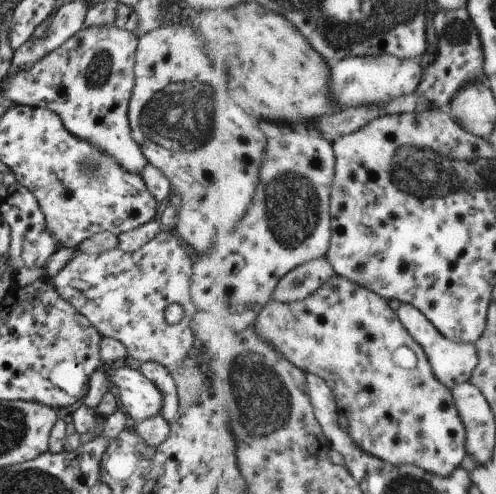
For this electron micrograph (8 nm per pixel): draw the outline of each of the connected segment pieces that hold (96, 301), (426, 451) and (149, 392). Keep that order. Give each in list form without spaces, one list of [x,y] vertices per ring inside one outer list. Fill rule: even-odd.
[[[161,229],[150,242],[131,253],[116,248],[98,254],[86,254],[80,250],[71,254],[72,260],[52,278],[53,285],[64,300],[68,300],[80,314],[86,316],[102,338],[111,338],[124,344],[128,350],[126,356],[132,356],[140,362],[158,362],[169,371],[181,368],[186,363],[186,354],[195,354],[196,348],[192,348],[192,344],[196,340],[192,330],[193,322],[200,317],[200,313],[192,302],[190,292],[193,261],[169,230]],[[172,303],[182,306],[184,316],[171,325],[165,321],[164,312]]]
[[[340,275],[306,300],[290,305],[272,300],[260,314],[255,328],[260,337],[274,344],[290,362],[328,381],[336,392],[340,411],[348,416],[350,436],[364,452],[394,466],[414,464],[438,476],[452,476],[461,468],[468,456],[468,428],[456,404],[454,389],[440,382],[424,346],[412,336],[384,296]],[[402,348],[410,348],[417,355],[419,362],[415,368],[396,364],[394,354]]]
[[[130,367],[108,370],[119,408],[129,421],[143,421],[160,415],[162,395],[140,370]]]

